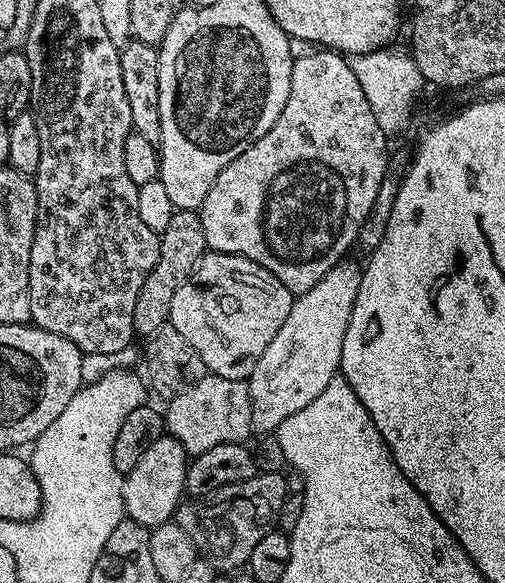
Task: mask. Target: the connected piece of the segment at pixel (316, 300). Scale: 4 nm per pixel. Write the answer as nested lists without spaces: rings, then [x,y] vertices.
[[[349,261],[338,262],[319,284],[312,286],[306,294],[294,297],[291,312],[287,312],[287,320],[283,320],[283,328],[275,332],[275,340],[271,340],[267,352],[259,356],[259,364],[255,364],[247,379],[254,431],[276,432],[287,416],[295,416],[299,408],[307,408],[307,404],[338,377],[343,336],[347,336],[347,324],[361,283],[362,267]]]

